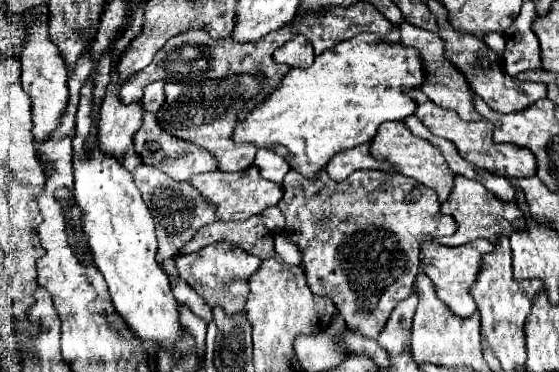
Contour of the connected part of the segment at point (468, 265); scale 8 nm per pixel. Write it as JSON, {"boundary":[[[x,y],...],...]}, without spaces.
{"boundary":[[[475,239],[471,243],[459,245],[459,247],[445,247],[435,241],[425,241],[421,245],[423,261],[425,261],[425,275],[435,283],[439,299],[457,315],[457,317],[469,317],[477,311],[475,299],[471,297],[471,285],[475,277],[479,275],[479,265],[483,263],[483,255],[491,253],[493,245],[487,239]]]}

